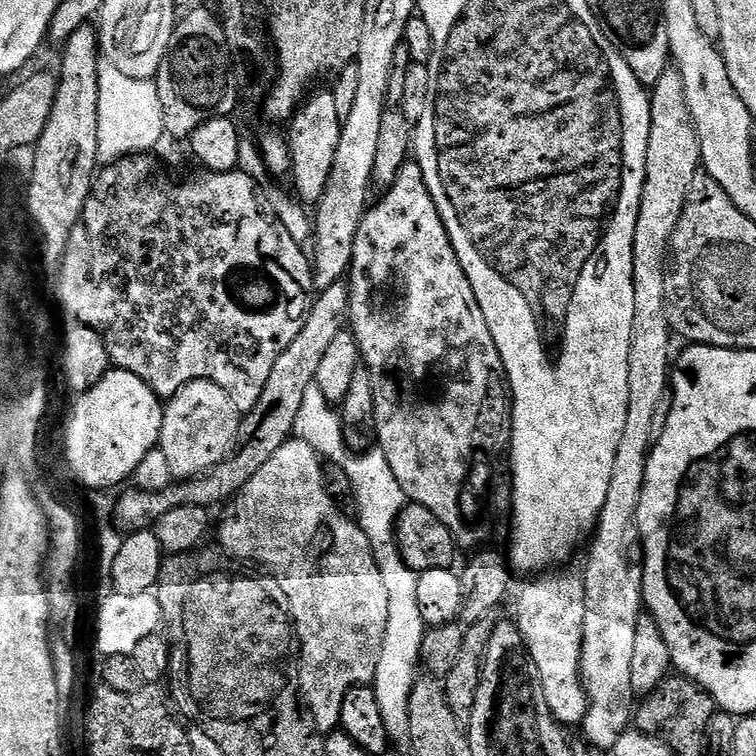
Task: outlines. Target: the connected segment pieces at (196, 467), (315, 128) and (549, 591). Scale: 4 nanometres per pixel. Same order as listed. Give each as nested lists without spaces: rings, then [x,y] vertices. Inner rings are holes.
[[[195,380],[178,390],[178,394],[170,397],[164,404],[164,417],[162,418],[162,434],[158,448],[166,456],[167,465],[171,475],[177,481],[194,480],[212,469],[217,468],[228,459],[235,443],[236,435],[240,429],[241,413],[236,411],[234,402],[230,402],[230,394],[222,390],[209,380]]]
[[[326,90],[316,95],[313,93],[297,109],[288,127],[290,127],[288,141],[292,168],[290,181],[292,180],[295,188],[293,191],[303,205],[314,206],[320,202],[322,194],[325,193],[341,137],[341,123],[336,113],[333,91]]]
[[[564,572],[561,576],[544,574],[533,584],[528,584],[520,592],[516,600],[516,616],[514,623],[520,628],[528,654],[536,664],[538,678],[542,682],[542,694],[546,694],[546,702],[550,706],[552,716],[561,725],[583,725],[584,716],[588,713],[588,694],[584,690],[584,681],[580,679],[580,651],[582,650],[582,626],[584,625],[584,581],[579,575],[571,576]]]

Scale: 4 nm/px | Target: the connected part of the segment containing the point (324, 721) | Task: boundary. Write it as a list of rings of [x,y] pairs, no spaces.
[[[291,439],[283,446],[282,450],[278,450],[278,454],[274,454],[274,458],[270,458],[270,462],[266,462],[266,466],[262,466],[262,470],[258,470],[258,474],[254,474],[254,478],[250,478],[250,482],[246,482],[246,486],[242,486],[242,490],[231,501],[230,507],[227,509],[228,517],[220,524],[220,544],[228,556],[237,560],[249,560],[249,565],[259,566],[261,569],[267,570],[278,582],[278,586],[282,586],[282,594],[286,594],[288,599],[288,608],[294,610],[296,620],[299,621],[298,629],[300,636],[304,641],[304,662],[306,691],[308,692],[308,700],[311,700],[314,713],[314,722],[317,723],[317,732],[321,734],[331,734],[340,728],[340,715],[342,714],[342,702],[346,698],[346,694],[355,688],[363,688],[371,685],[378,674],[378,658],[382,658],[382,642],[386,638],[386,622],[388,621],[388,599],[386,598],[386,586],[382,583],[382,574],[378,570],[378,562],[372,553],[370,542],[366,538],[366,534],[360,529],[359,523],[355,519],[352,520],[332,501],[332,496],[328,493],[328,484],[324,481],[324,468],[320,453],[314,450],[314,446],[310,446],[304,440]]]

